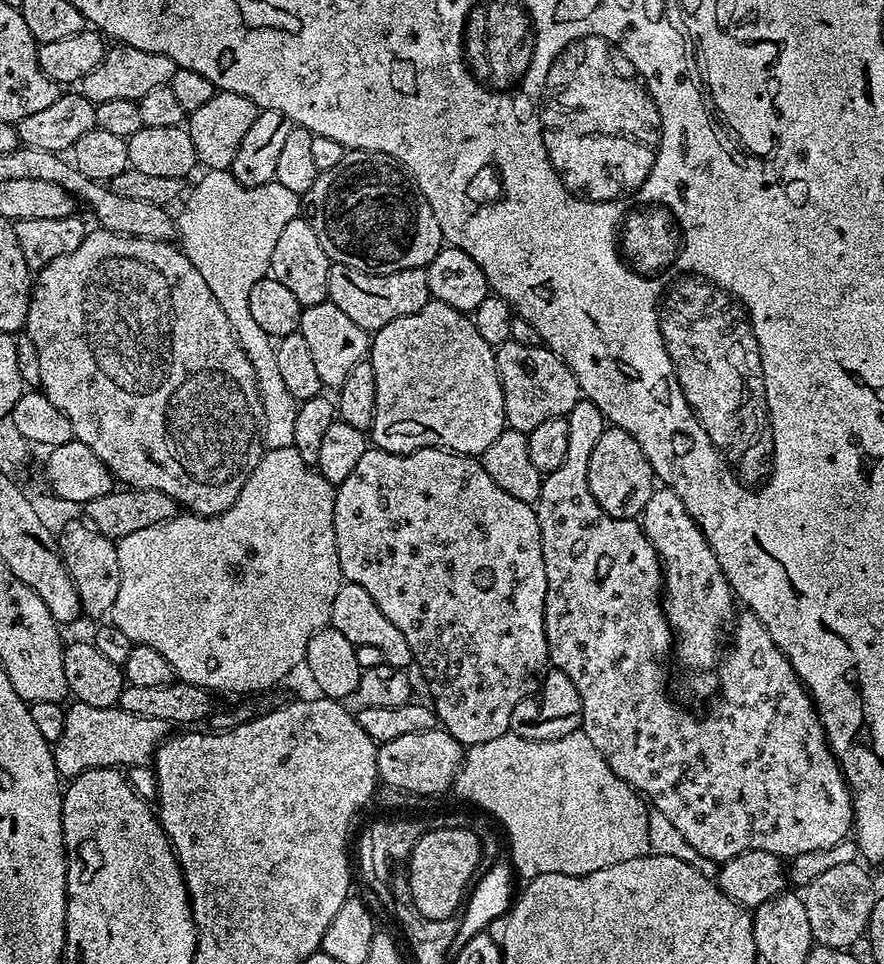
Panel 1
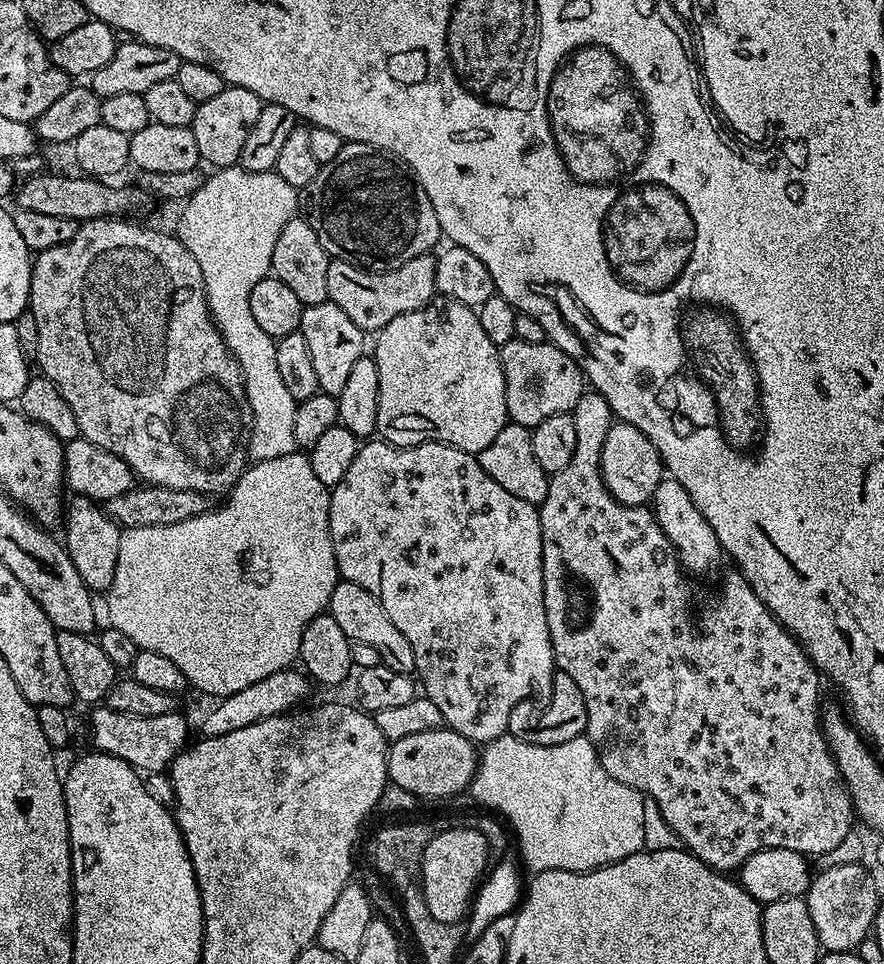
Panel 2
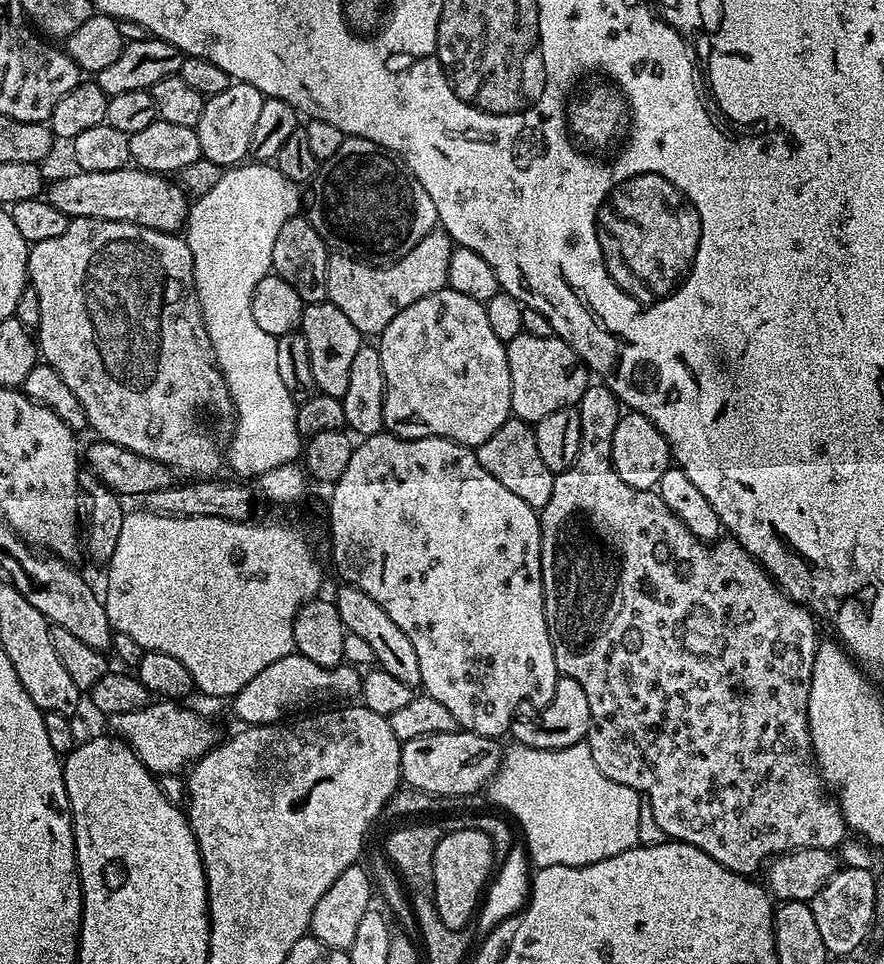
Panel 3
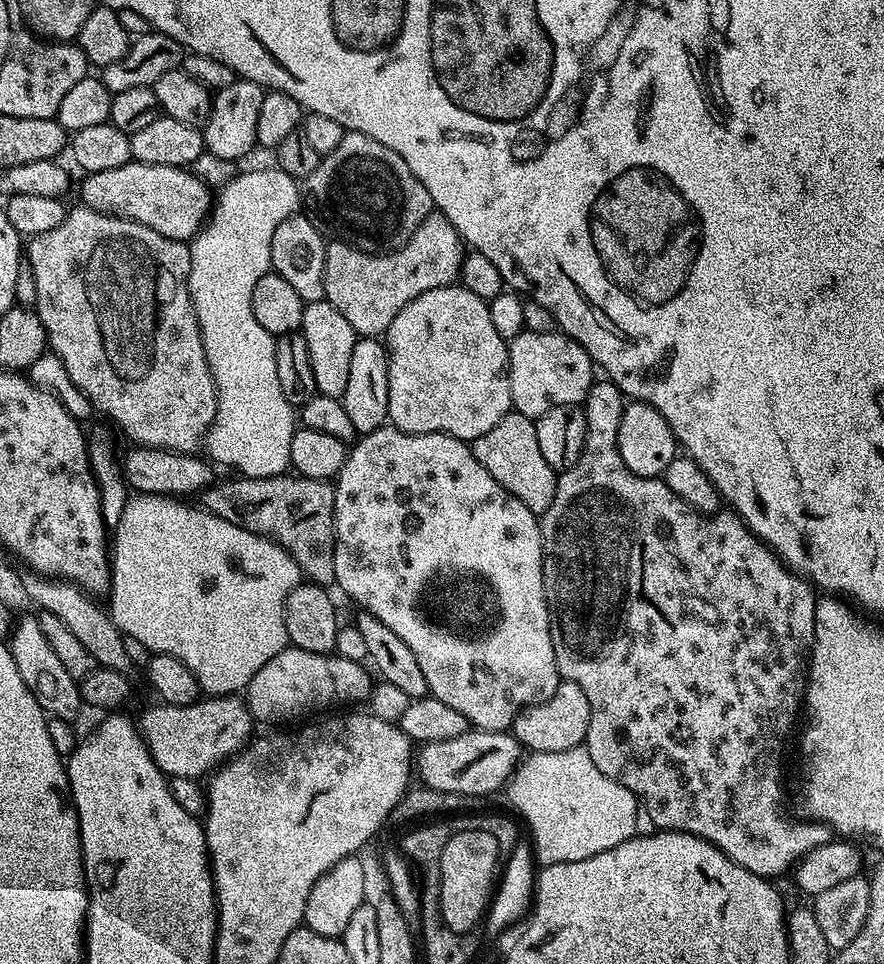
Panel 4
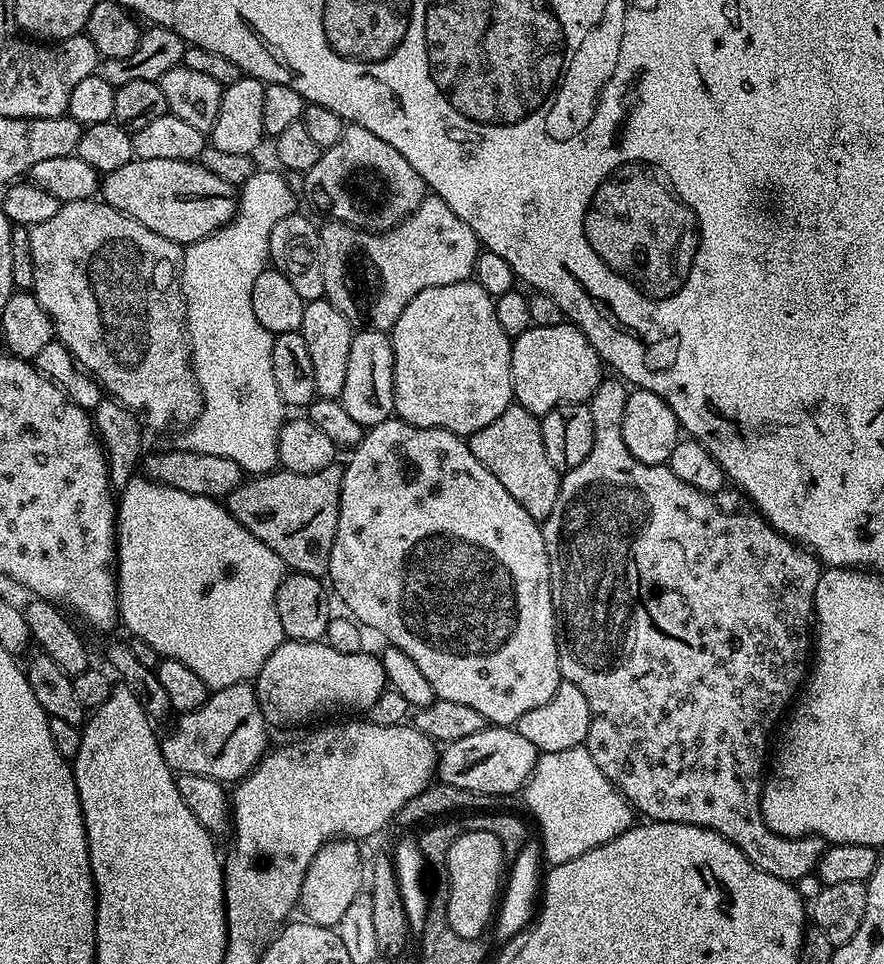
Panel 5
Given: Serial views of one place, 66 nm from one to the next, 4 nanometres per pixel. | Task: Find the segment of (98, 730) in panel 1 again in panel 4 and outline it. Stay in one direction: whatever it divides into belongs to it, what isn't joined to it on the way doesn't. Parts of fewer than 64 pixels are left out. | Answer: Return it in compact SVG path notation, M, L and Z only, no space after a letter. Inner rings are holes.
M236 694L201 698L190 706L163 702L155 706L157 708L150 709L144 717L139 717L138 727L152 760L169 778L177 776L194 780L207 777L224 761L231 760L253 735L254 721L248 705Z

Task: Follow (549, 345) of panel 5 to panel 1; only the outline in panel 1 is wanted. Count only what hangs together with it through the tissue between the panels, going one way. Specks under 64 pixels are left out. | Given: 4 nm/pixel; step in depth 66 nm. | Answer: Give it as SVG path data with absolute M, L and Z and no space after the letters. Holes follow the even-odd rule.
M512 339L496 348L496 365L502 382L504 395L504 418L507 427L527 433L538 426L538 422L546 422L546 418L567 417L570 410L582 399L582 393L576 375L568 368L568 363L549 348L543 346L522 346L522 342Z

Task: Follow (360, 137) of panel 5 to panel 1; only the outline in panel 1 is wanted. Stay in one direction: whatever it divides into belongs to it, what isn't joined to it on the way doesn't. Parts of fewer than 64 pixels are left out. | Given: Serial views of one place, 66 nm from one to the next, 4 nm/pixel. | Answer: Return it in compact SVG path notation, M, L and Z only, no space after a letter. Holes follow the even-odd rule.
M345 151L342 162L318 174L302 204L329 261L354 266L354 270L385 276L411 268L427 269L445 243L438 218L415 180L381 152Z

